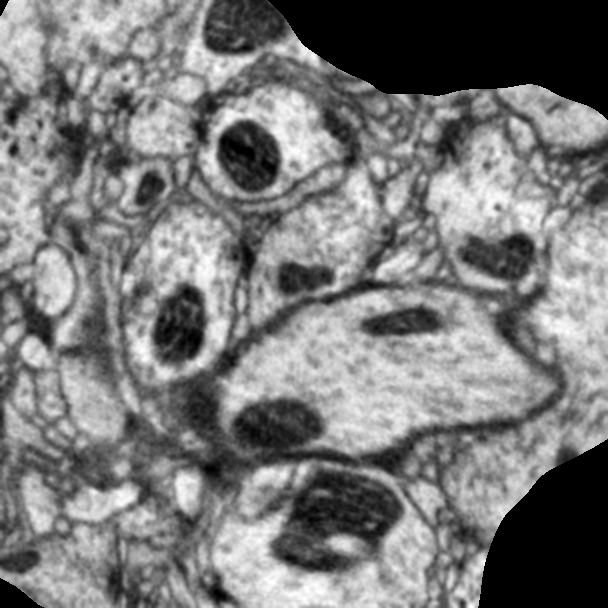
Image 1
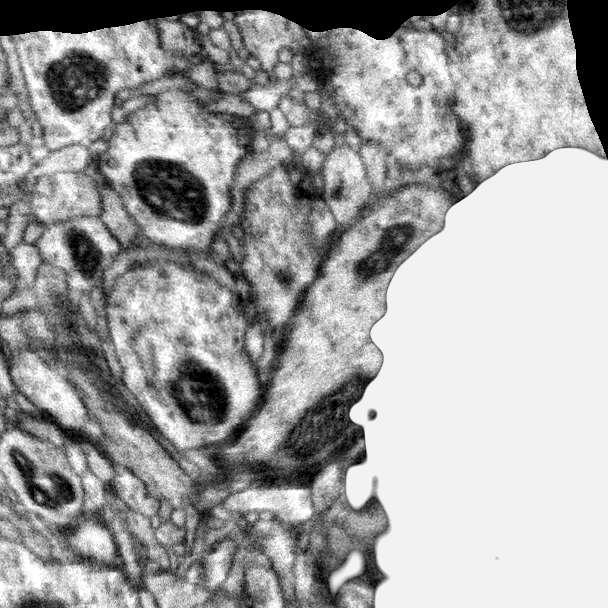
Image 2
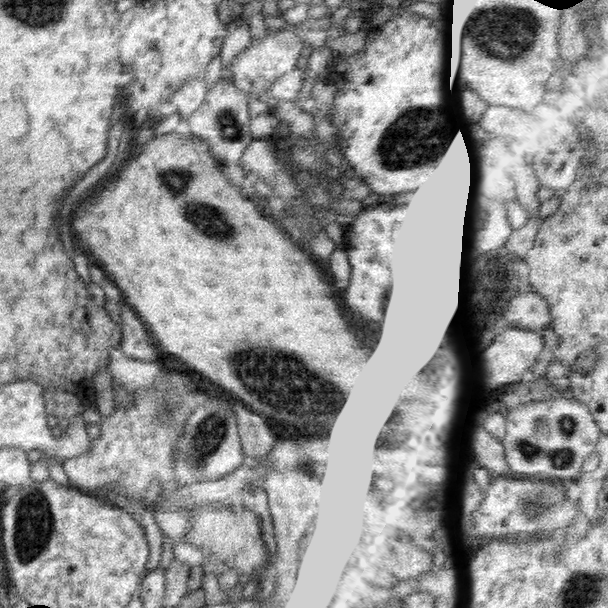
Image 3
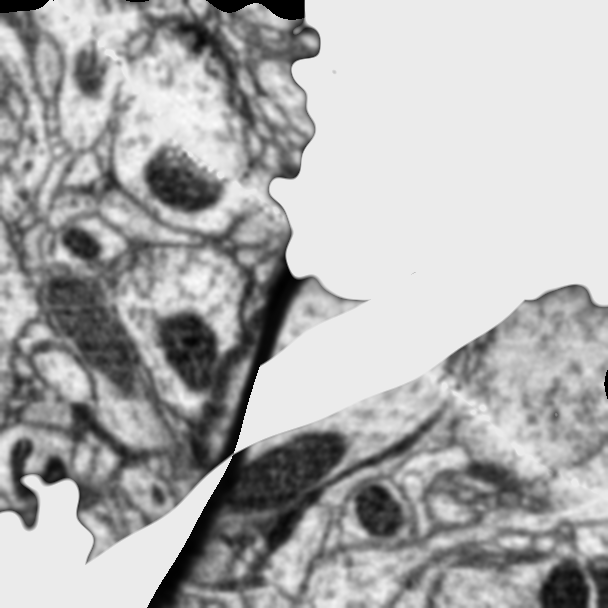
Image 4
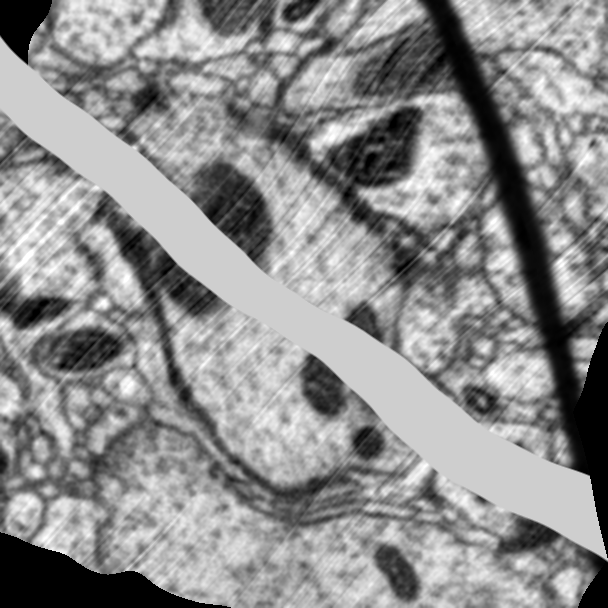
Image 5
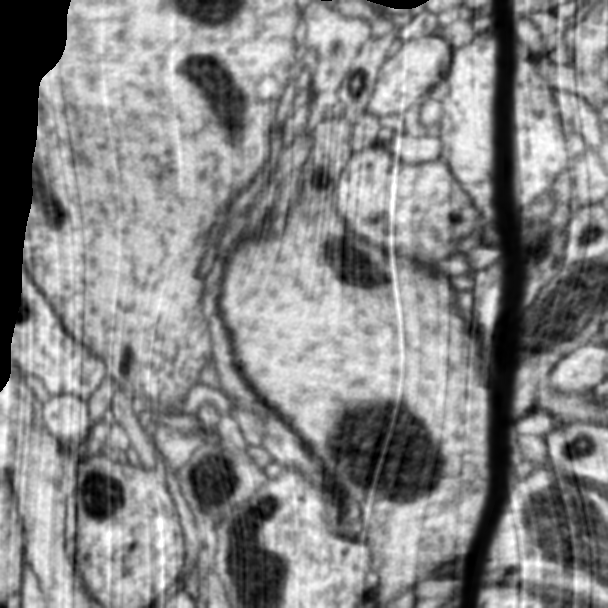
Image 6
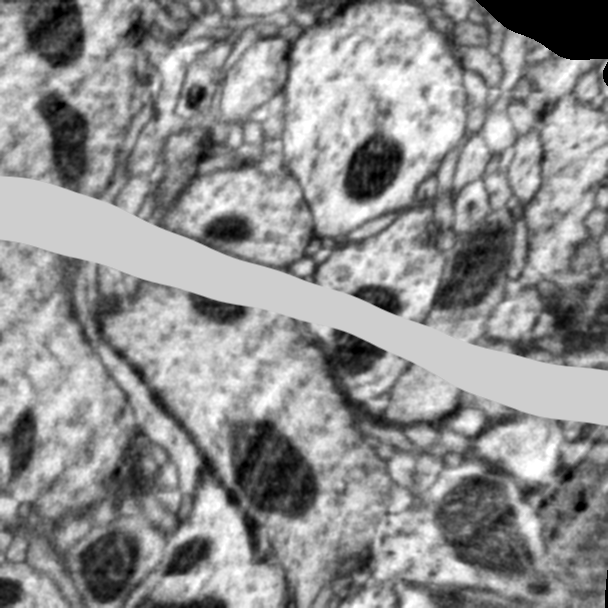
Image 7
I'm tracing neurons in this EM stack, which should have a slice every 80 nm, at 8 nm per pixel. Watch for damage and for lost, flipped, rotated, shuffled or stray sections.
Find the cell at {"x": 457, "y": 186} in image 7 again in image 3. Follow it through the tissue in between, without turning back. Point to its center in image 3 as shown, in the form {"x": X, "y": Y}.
{"x": 505, "y": 123}

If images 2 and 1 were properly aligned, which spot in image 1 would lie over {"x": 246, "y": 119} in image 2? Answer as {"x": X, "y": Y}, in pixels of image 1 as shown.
{"x": 366, "y": 149}

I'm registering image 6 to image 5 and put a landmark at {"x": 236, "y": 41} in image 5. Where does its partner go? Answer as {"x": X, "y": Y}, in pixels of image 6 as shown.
{"x": 523, "y": 500}

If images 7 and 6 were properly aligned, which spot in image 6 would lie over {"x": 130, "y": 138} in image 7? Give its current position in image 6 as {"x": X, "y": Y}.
{"x": 291, "y": 115}

